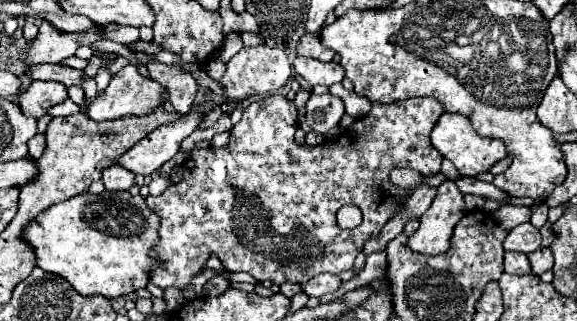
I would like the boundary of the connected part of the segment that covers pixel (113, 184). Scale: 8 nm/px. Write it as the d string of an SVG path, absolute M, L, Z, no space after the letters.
M116 164L104 170L102 180L108 190L128 190L134 184L134 174L130 170L124 170L120 164Z

